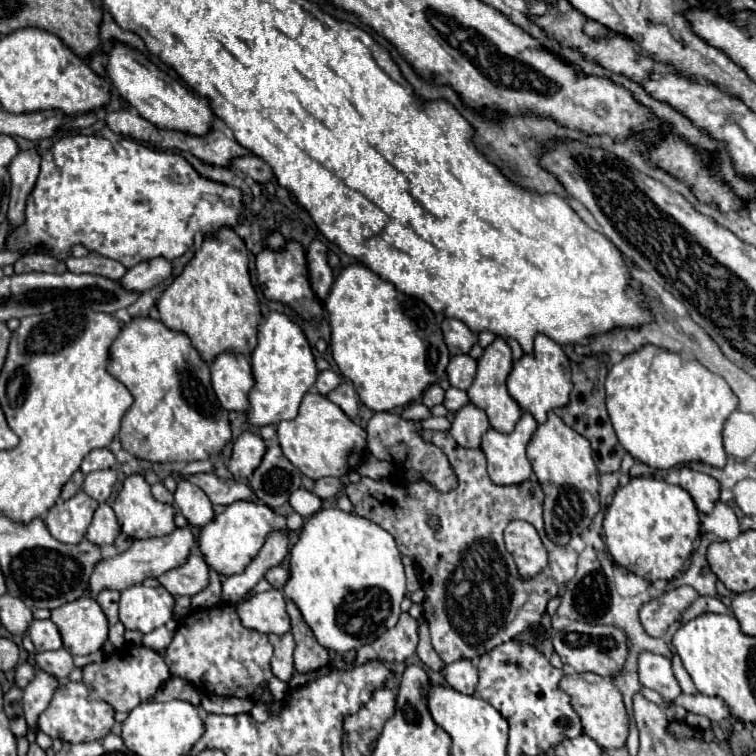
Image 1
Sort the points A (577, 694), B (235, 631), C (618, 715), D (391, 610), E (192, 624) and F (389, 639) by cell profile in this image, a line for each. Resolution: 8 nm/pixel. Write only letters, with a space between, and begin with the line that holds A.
A C
B E
D
F

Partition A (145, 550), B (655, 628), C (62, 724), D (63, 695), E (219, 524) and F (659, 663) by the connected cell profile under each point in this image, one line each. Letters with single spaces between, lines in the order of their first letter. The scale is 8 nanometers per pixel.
A
B
C D
E
F

